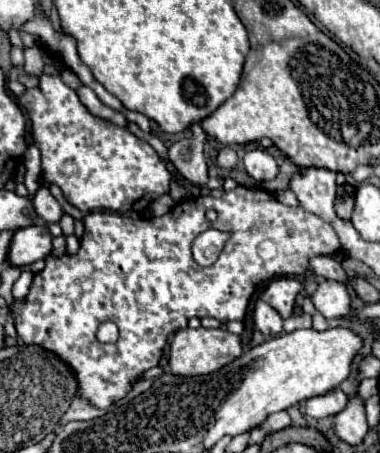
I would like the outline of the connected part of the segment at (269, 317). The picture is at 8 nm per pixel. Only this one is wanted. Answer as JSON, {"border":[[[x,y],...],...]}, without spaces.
{"border":[[[257,301],[253,319],[255,319],[255,327],[263,335],[267,335],[267,337],[279,335],[283,331],[283,319],[281,319],[281,315],[273,307],[269,307],[267,303],[263,303],[263,301]]]}

